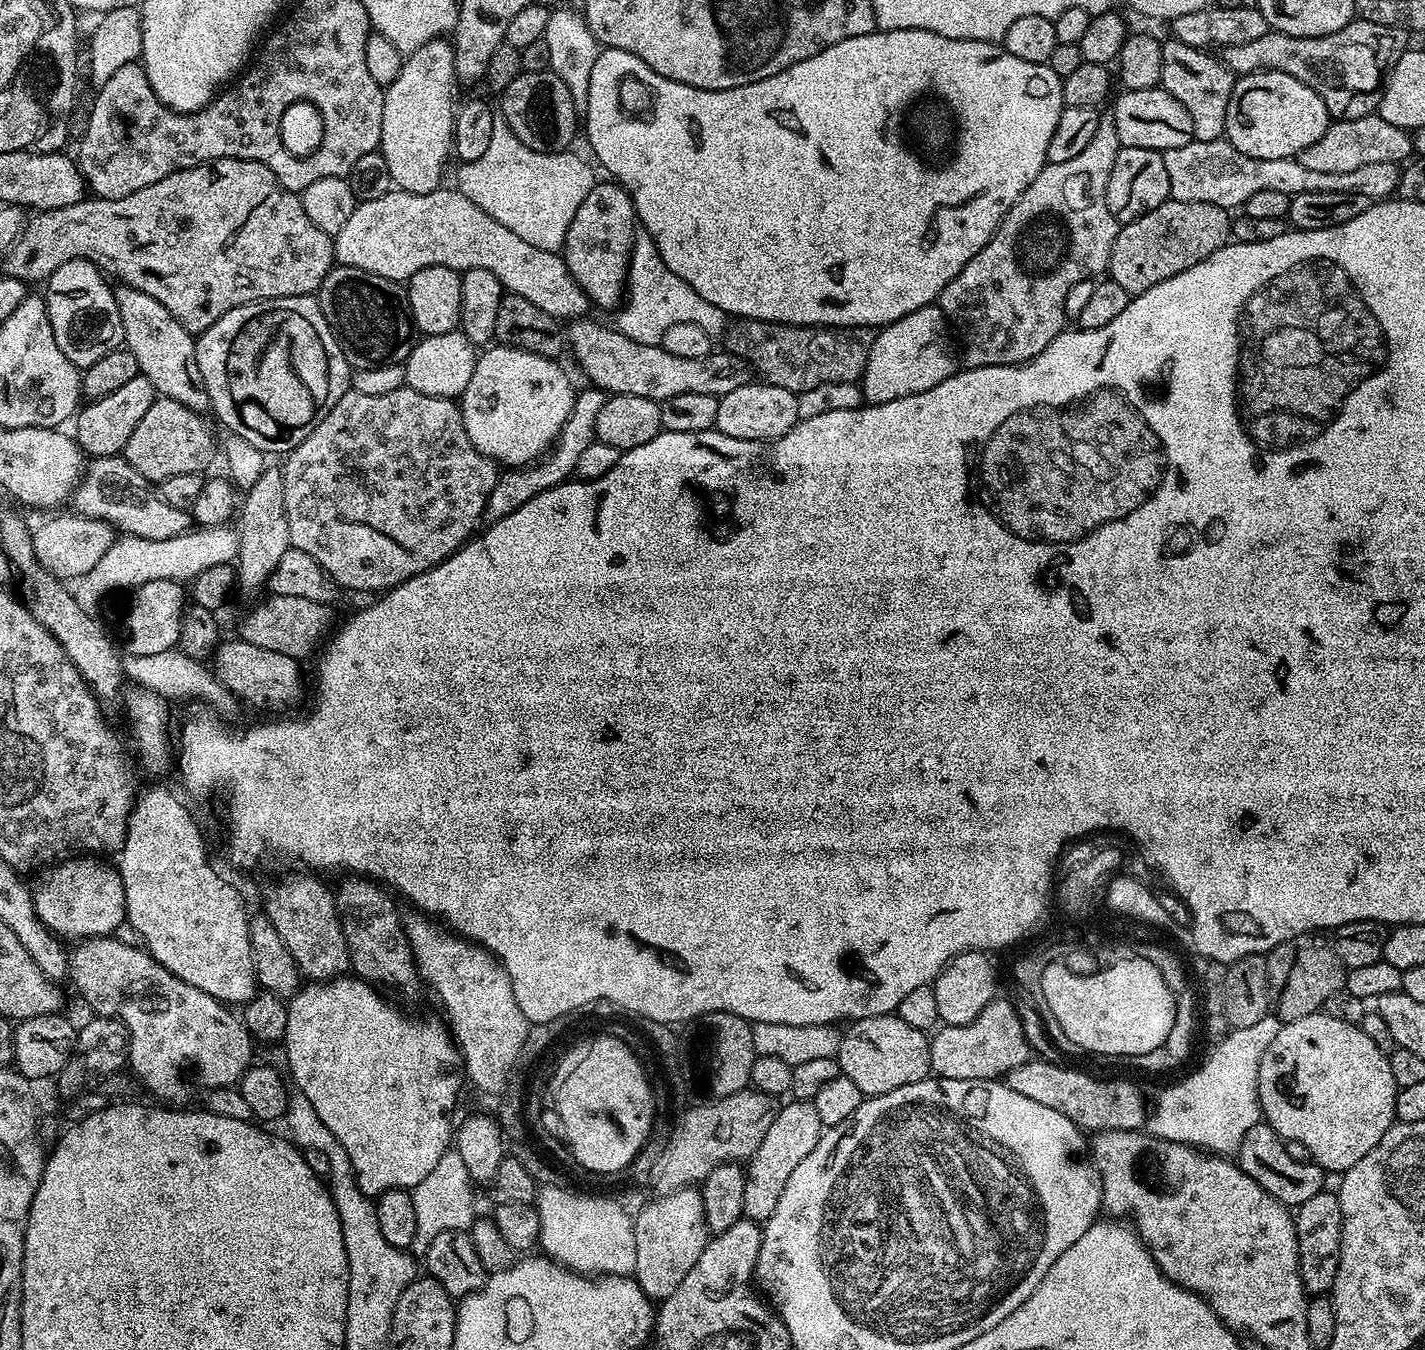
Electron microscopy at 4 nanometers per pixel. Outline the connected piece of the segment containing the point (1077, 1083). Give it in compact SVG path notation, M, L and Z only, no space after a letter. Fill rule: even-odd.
M1030 1058L1022 1066L1014 1066L1006 1077L1010 1090L1030 1098L1033 1102L1042 1102L1042 1106L1050 1106L1050 1110L1058 1110L1058 1114L1066 1114L1081 1130L1089 1133L1097 1132L1134 1132L1143 1129L1146 1124L1146 1108L1144 1112L1144 1096L1128 1080L1099 1080L1096 1076L1087 1076L1076 1068L1059 1068L1048 1060Z

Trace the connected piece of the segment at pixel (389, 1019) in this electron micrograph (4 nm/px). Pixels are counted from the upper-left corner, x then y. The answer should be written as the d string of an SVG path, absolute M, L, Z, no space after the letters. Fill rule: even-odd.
M337 978L327 982L308 982L300 991L287 1001L288 1017L286 1018L286 1034L282 1041L283 1054L286 1068L292 1071L290 1080L293 1085L310 1098L310 1106L318 1110L318 1118L326 1122L330 1134L342 1142L346 1154L350 1154L350 1162L356 1171L356 1185L362 1190L362 1194L369 1198L381 1196L386 1190L403 1188L413 1190L428 1174L434 1166L438 1165L438 1158L450 1151L454 1144L454 1120L452 1124L452 1107L460 1096L460 1087L466 1084L466 1073L462 1067L460 1050L456 1047L452 1033L448 1031L448 1025L443 1019L437 1020L411 1020L403 1016L392 1004L387 1004L379 996L373 985L359 979Z

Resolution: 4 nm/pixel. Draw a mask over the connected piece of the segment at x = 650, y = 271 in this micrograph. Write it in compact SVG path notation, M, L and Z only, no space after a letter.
M637 227L632 243L626 303L615 316L616 331L643 344L660 344L666 330L670 330L670 326L678 326L678 322L691 322L693 326L706 330L706 334L713 338L723 337L726 331L726 314L718 310L718 306L710 306L710 302L706 302L706 298L702 298L694 286L686 286L686 282L682 282L682 278L678 278L678 274L674 274L666 262L662 262L662 254L658 254L654 238L650 238L650 234L642 227Z

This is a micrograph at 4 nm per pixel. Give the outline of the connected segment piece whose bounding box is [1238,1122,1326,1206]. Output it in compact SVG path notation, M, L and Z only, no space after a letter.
M1261 1122L1246 1130L1240 1143L1238 1163L1240 1169L1250 1174L1250 1178L1254 1178L1254 1182L1258 1182L1258 1186L1262 1186L1262 1190L1269 1192L1275 1200L1289 1206L1299 1206L1302 1202L1310 1202L1314 1194L1325 1191L1326 1173L1311 1159L1295 1160L1288 1153L1288 1148L1289 1145L1281 1140L1268 1123Z

